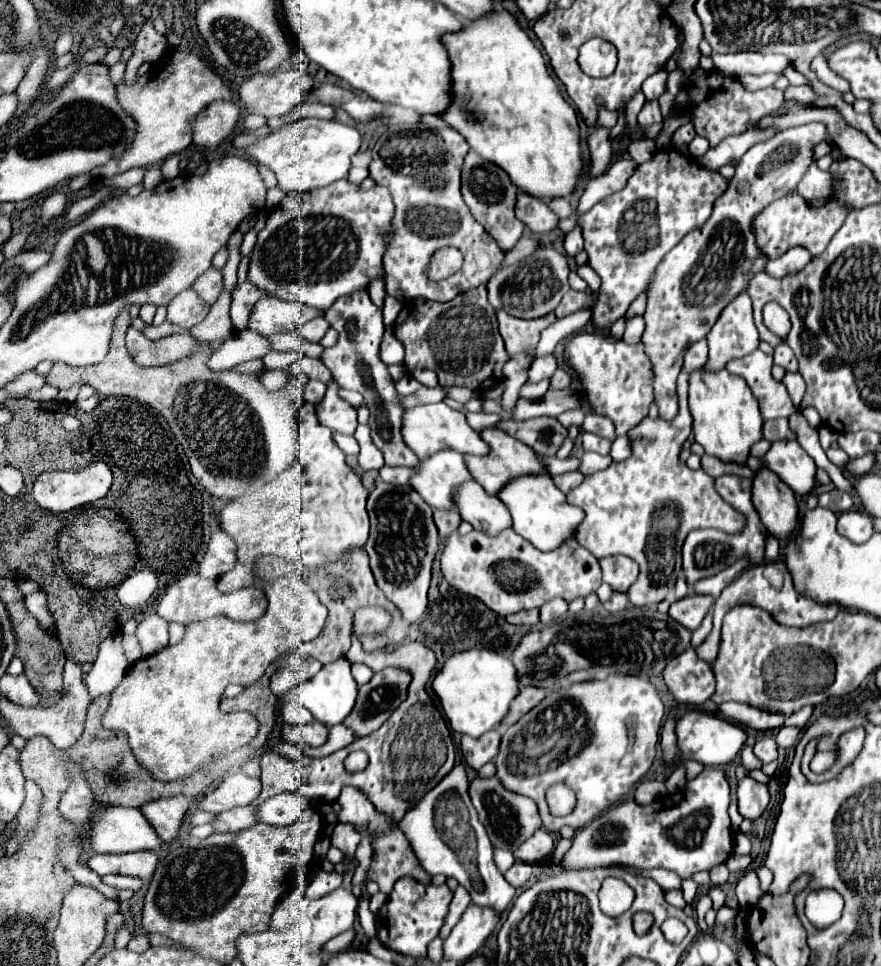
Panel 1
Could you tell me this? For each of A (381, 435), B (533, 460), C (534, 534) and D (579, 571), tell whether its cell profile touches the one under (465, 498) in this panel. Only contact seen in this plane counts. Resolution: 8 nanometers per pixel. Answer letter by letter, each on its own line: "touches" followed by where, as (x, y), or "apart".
A: apart
B: touches (485, 489)
C: touches (506, 509)
D: touches (491, 535)

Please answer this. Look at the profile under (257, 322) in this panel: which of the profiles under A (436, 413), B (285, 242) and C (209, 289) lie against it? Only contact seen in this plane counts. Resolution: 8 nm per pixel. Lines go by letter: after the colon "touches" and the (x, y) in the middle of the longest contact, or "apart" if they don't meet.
A: apart
B: touches (295, 301)
C: apart

